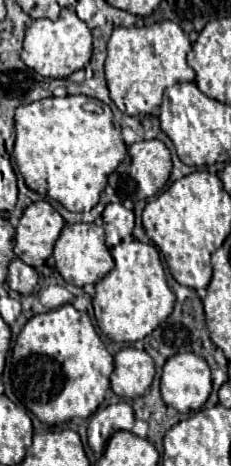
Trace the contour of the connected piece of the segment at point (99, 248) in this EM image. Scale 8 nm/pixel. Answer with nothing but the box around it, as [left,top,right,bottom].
[54,223,114,287]

